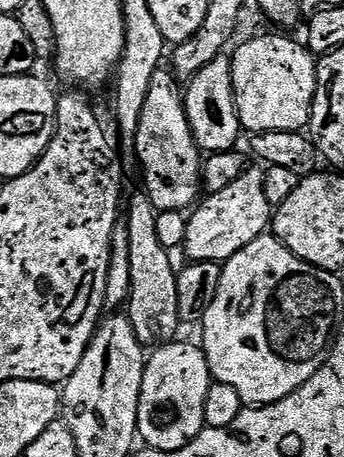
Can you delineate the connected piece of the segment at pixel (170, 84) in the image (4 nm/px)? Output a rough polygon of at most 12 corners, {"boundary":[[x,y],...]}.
{"boundary":[[150,79],[136,136],[156,210],[202,197],[202,150],[182,89]]}

